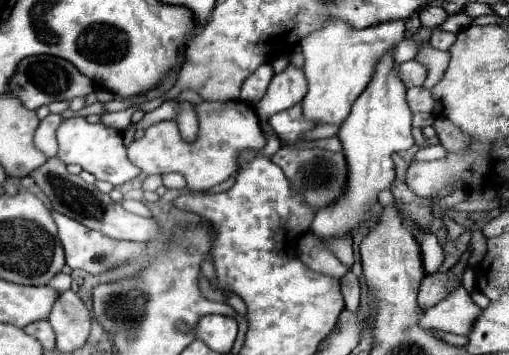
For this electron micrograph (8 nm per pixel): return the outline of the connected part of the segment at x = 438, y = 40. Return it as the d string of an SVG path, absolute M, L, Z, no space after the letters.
M439 28L433 32L433 48L437 50L449 50L451 44L455 42L455 34L447 34L447 32L441 32Z

